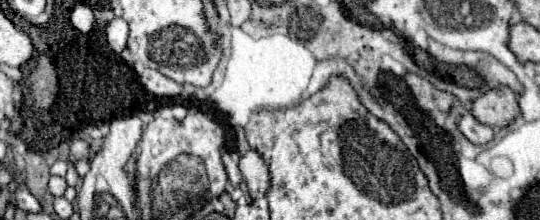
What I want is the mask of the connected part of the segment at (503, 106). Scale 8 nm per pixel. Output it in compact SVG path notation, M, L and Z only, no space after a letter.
M498 86L472 100L472 116L488 126L508 126L520 114L514 92L508 86Z

